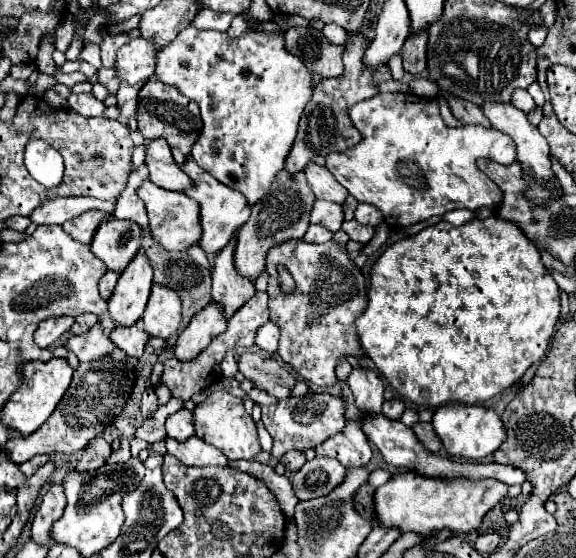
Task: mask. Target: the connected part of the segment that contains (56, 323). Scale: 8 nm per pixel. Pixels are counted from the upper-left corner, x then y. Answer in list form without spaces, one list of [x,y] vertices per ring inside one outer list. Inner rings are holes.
[[[64,316],[64,318],[48,318],[48,320],[44,320],[44,322],[38,324],[38,330],[34,332],[34,342],[40,348],[48,348],[64,332],[68,332],[72,324],[74,324],[74,318],[70,318],[70,316]]]

